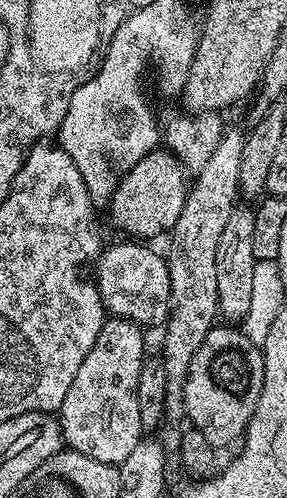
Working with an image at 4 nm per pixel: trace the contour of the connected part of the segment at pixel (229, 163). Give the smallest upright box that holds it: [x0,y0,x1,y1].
[163,130,244,452]

